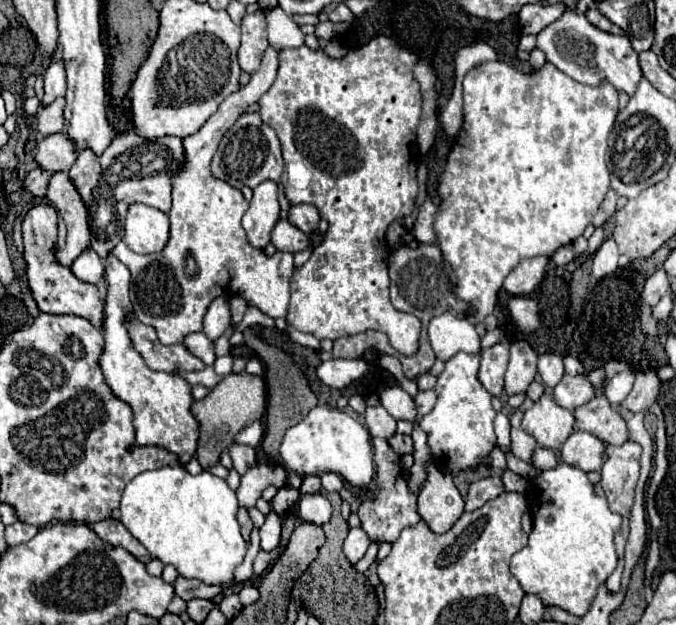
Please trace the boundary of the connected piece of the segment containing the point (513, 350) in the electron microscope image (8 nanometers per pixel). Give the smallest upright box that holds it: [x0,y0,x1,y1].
[504,340,538,396]

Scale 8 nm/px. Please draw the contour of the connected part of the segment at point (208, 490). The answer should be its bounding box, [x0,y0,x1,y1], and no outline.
[120,466,246,584]

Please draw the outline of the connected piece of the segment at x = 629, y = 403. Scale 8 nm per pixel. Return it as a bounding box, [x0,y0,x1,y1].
[622,370,660,412]

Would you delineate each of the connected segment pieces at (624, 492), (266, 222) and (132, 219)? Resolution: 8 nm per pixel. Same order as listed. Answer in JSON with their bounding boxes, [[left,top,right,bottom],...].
[[602,440,642,592],[242,180,280,246],[124,204,168,254]]

